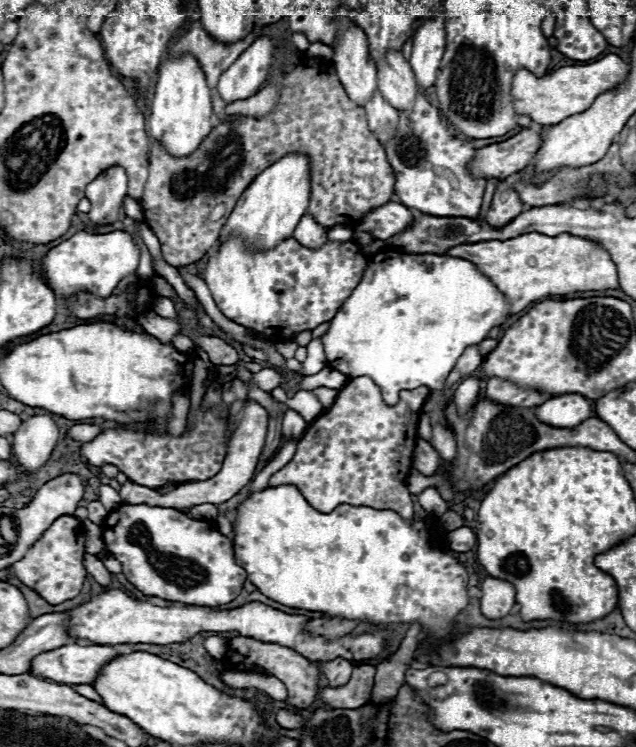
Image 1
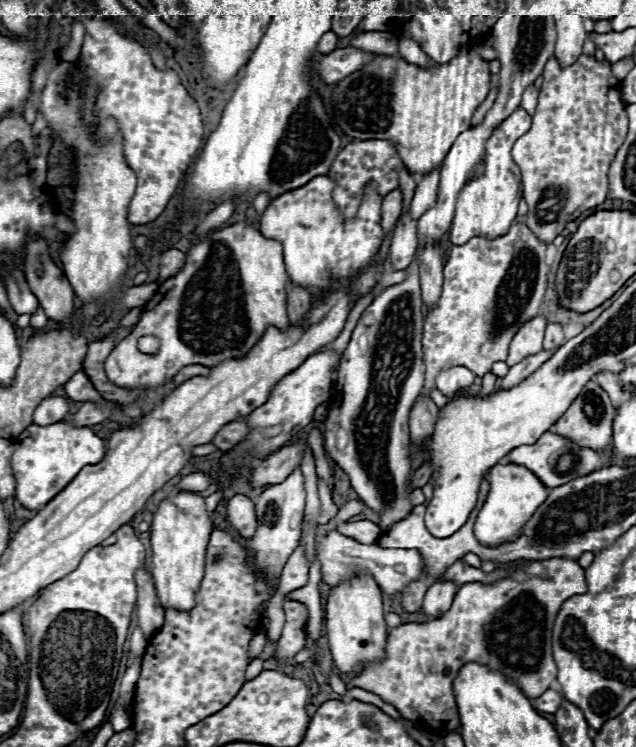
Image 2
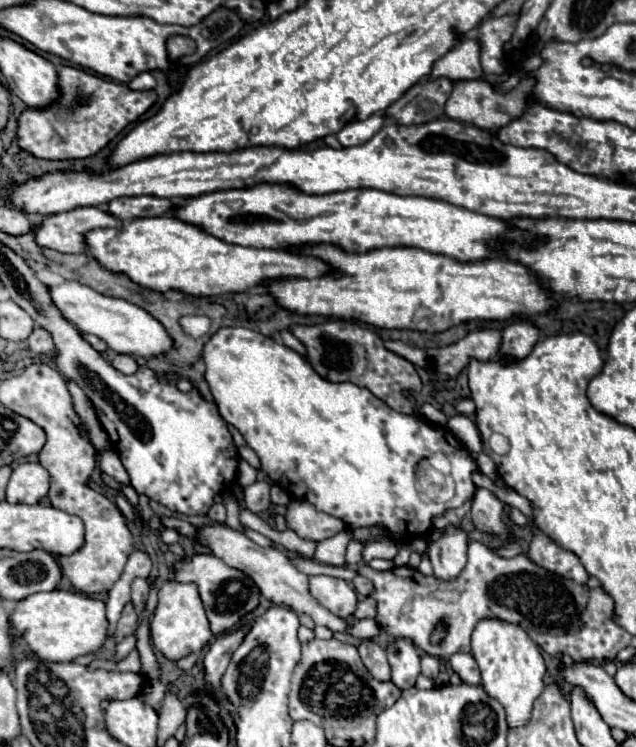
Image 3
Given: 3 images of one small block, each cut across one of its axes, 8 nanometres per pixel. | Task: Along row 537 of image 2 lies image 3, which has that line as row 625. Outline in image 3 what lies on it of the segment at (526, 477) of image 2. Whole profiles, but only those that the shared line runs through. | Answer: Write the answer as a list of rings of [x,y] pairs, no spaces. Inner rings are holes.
[[[498,618],[480,620],[472,632],[472,654],[482,672],[482,688],[502,702],[508,726],[522,726],[530,720],[532,704],[542,694],[546,664],[536,642],[526,630]]]

